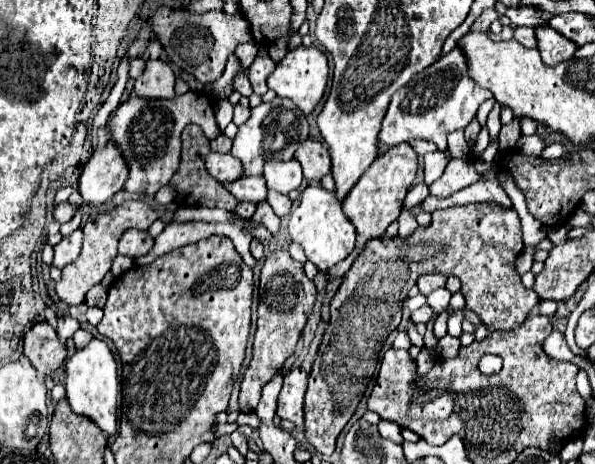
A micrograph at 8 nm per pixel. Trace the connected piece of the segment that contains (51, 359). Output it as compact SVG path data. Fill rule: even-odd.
M35 323L23 337L23 353L39 375L49 375L61 367L67 349L49 323Z

